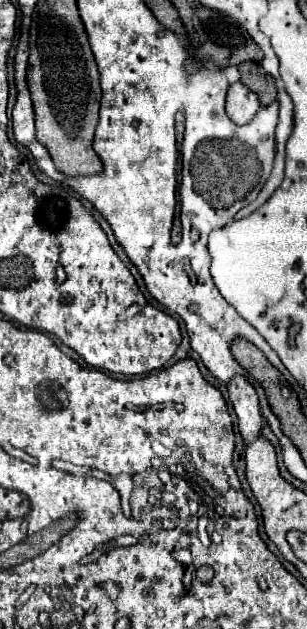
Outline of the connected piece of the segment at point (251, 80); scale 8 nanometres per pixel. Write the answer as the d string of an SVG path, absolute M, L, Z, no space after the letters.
M242 63L238 65L238 71L242 73L242 83L246 87L250 87L250 91L254 91L256 95L260 95L260 105L266 107L270 103L276 101L276 87L274 87L274 81L272 77L264 75L260 71L260 65L258 63Z

